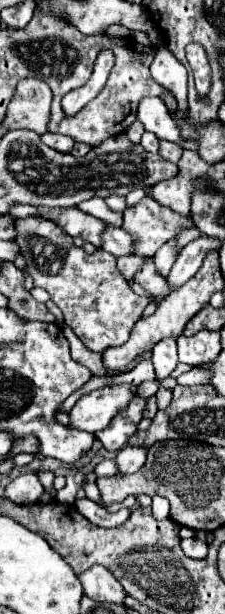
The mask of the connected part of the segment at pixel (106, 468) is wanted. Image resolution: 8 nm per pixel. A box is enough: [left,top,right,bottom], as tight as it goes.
[94,460,120,476]

